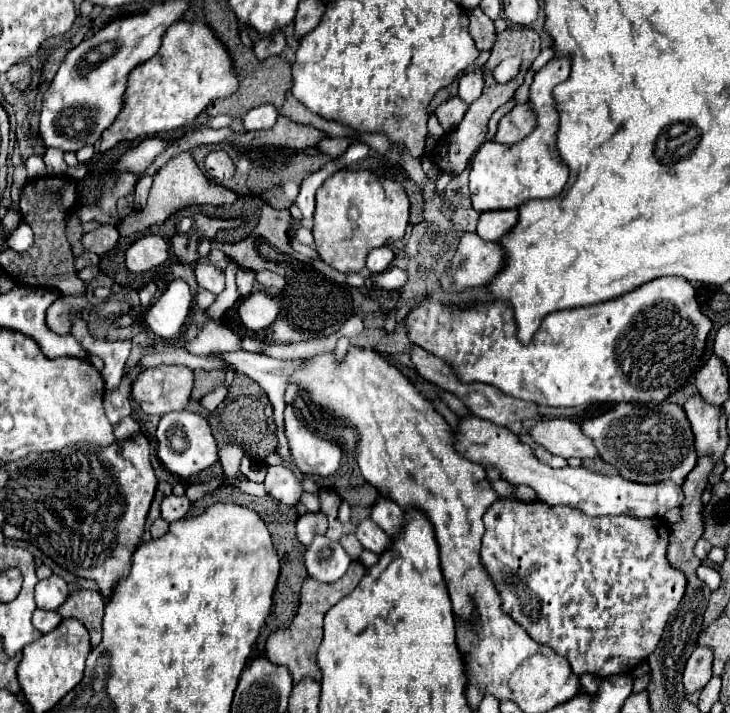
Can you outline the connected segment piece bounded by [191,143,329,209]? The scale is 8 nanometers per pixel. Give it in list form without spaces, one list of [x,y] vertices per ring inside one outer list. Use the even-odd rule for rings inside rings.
[[[215,143],[215,145],[199,145],[195,149],[191,149],[191,153],[197,157],[199,167],[203,169],[203,157],[213,151],[213,149],[225,149],[237,165],[237,173],[233,179],[227,181],[227,187],[231,191],[235,191],[237,195],[257,195],[265,201],[271,203],[273,209],[287,209],[293,205],[297,193],[299,193],[299,185],[301,181],[315,173],[315,169],[321,169],[329,157],[323,155],[319,149],[305,149],[305,151],[293,151],[293,149],[269,149],[269,147],[239,147],[233,143]]]

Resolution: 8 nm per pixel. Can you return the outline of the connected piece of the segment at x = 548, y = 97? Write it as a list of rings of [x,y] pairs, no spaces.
[[[555,55],[555,59],[549,59],[549,63],[537,71],[529,93],[529,101],[533,103],[537,113],[535,131],[517,145],[499,145],[495,141],[487,141],[475,153],[469,173],[469,189],[475,211],[485,213],[485,211],[517,209],[529,199],[549,199],[557,197],[563,191],[569,177],[569,169],[555,149],[559,113],[553,99],[553,87],[565,81],[569,73],[571,73],[571,59],[567,55]]]

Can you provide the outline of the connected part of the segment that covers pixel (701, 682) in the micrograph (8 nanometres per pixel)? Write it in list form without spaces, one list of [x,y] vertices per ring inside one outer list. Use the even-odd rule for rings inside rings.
[[[697,647],[687,665],[685,665],[685,671],[683,671],[683,689],[685,693],[697,693],[701,691],[709,679],[713,677],[711,675],[711,661],[713,661],[713,651],[709,647]]]

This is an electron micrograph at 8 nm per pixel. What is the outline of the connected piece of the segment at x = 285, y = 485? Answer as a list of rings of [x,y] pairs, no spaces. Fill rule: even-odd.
[[[283,465],[267,467],[267,477],[265,477],[265,489],[269,495],[273,495],[279,503],[295,507],[305,493],[303,485],[297,481],[293,471],[285,469]]]

